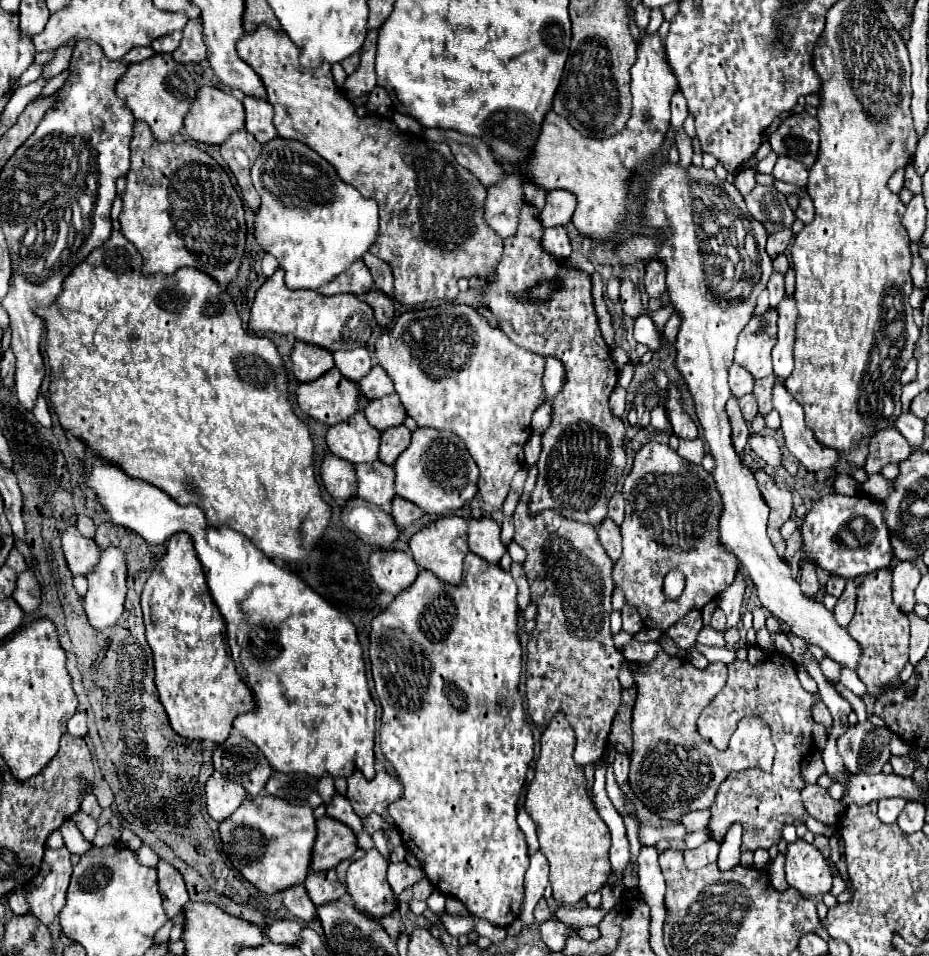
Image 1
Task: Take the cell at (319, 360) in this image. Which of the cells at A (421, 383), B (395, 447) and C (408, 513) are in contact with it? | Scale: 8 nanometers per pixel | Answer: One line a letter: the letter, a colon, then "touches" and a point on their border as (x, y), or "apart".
A: apart
B: apart
C: apart

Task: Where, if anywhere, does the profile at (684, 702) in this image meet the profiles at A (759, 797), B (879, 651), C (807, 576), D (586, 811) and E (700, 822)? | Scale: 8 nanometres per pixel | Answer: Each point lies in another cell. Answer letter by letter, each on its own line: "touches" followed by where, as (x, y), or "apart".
A: touches (730, 738)
B: apart
C: apart
D: apart
E: touches (691, 811)

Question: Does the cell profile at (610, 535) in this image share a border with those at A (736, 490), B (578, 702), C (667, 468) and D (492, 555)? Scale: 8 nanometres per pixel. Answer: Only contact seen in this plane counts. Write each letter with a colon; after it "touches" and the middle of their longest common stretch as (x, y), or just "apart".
A: apart
B: touches (602, 546)
C: touches (622, 543)
D: apart

